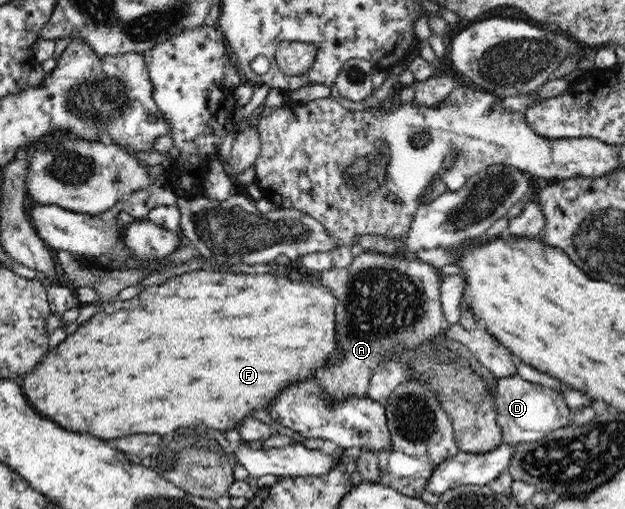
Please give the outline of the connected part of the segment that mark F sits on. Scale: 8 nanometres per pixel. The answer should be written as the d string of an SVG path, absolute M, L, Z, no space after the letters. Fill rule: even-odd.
M192 270L186 274L180 274L168 279L159 286L150 286L140 289L138 294L130 300L114 300L106 304L106 308L96 312L88 322L79 326L73 334L68 335L64 342L58 344L58 348L50 350L45 358L27 372L19 382L25 393L26 400L33 405L36 412L48 420L69 429L70 432L84 432L96 438L111 442L120 436L128 436L138 433L150 434L156 432L165 435L184 426L212 426L219 431L236 428L242 419L250 417L250 410L262 410L266 404L288 384L304 380L306 376L316 374L324 368L326 360L334 358L338 354L338 342L336 338L336 297L332 291L321 285L312 285L311 282L292 281L288 277L276 277L270 274L252 275L226 273L223 271Z

